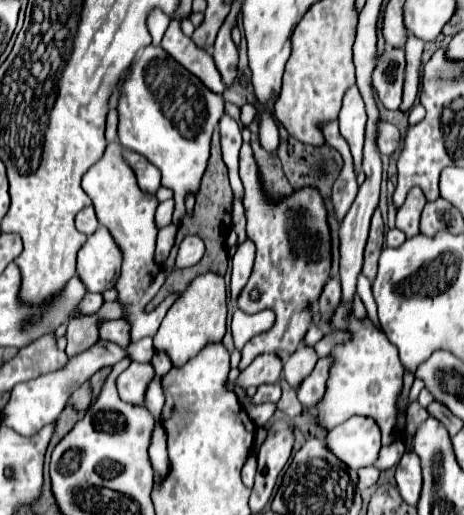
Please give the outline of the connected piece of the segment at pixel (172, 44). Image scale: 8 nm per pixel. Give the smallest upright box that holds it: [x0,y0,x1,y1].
[161,21,225,93]

